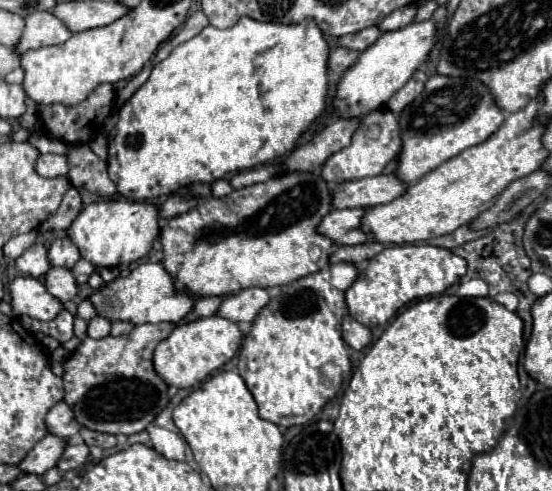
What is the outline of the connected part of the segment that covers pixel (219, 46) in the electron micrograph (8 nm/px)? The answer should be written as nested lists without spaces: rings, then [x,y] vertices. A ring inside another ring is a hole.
[[[242,16],[232,28],[214,28],[206,26],[200,34],[194,38],[178,44],[166,60],[154,66],[150,78],[134,92],[134,96],[122,106],[120,110],[120,120],[114,126],[110,134],[110,144],[108,144],[108,174],[110,180],[118,186],[118,192],[128,198],[128,200],[154,200],[160,196],[170,196],[176,190],[202,182],[202,184],[212,184],[214,180],[226,178],[230,174],[236,174],[240,170],[250,170],[254,166],[260,166],[264,162],[282,158],[290,154],[298,142],[298,138],[308,130],[308,126],[324,112],[326,106],[326,94],[328,94],[328,56],[330,56],[330,46],[318,28],[318,24],[308,18],[298,24],[278,24],[278,22],[258,22],[254,18]]]

